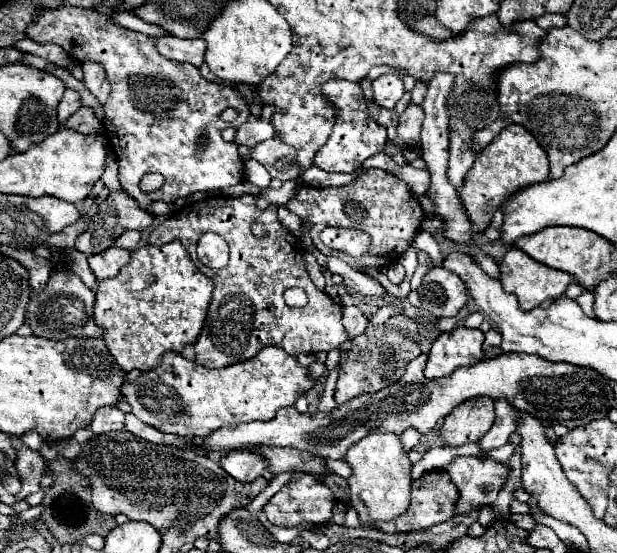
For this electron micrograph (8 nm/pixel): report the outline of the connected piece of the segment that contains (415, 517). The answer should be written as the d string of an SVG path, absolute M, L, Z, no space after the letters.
M432 471L422 475L420 479L412 481L412 503L410 509L396 517L394 521L386 523L372 523L374 527L382 529L384 533L402 533L402 531L420 531L420 529L430 529L432 525L444 523L456 515L456 501L458 501L458 489L450 481L446 471Z

